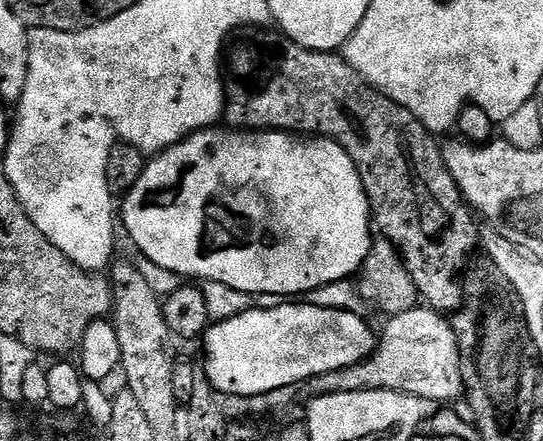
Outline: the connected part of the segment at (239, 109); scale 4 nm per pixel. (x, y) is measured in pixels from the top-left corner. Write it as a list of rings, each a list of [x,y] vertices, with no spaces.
[[[256,27],[241,32],[237,36],[241,37],[227,46],[222,61],[223,120],[233,129],[315,135],[328,137],[341,145],[360,172],[368,196],[370,217],[379,236],[400,253],[410,279],[414,279],[417,294],[423,300],[425,297],[428,300],[425,302],[437,313],[455,313],[464,299],[458,278],[469,264],[468,256],[478,249],[478,221],[446,167],[441,146],[436,146],[437,138],[410,111],[406,111],[406,107],[391,101],[384,93],[376,92],[339,52],[307,49],[288,40],[283,33],[271,33],[270,30]]]

